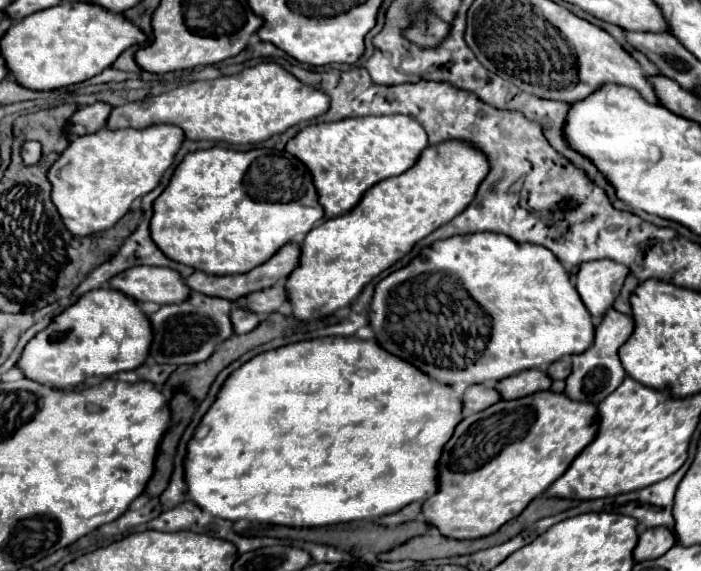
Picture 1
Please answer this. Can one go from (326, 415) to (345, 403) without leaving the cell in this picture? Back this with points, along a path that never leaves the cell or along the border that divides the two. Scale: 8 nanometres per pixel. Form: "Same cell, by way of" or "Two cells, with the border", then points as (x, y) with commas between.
Same cell, by way of (327, 421)

